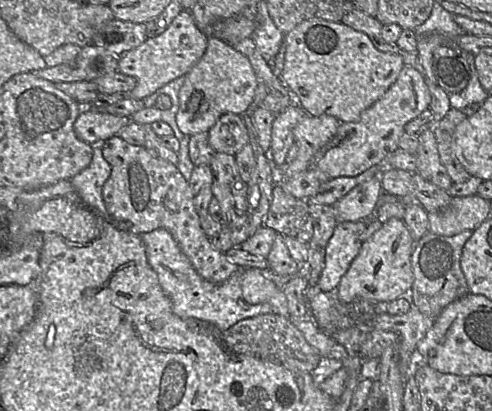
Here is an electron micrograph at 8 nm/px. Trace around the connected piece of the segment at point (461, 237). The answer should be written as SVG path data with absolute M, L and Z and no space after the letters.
M465 230L454 236L443 236L428 231L415 243L411 256L414 279L408 297L412 306L425 316L436 319L447 305L469 293L460 259L463 247L472 233L473 230Z

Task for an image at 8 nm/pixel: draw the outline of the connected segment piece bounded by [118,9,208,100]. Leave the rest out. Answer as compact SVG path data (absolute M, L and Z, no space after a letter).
M181 10L163 33L147 38L136 48L118 56L118 71L137 80L136 86L125 96L143 100L174 79L186 75L203 56L207 41L208 37L196 26L191 13Z

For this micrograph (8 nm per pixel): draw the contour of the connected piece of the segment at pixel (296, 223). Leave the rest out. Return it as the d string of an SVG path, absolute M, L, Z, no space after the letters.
M277 182L264 226L285 237L290 236L308 243L313 236L309 203L309 200L294 197Z

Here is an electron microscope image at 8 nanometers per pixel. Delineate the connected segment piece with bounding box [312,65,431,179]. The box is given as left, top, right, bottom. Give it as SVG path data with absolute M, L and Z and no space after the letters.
M404 65L397 80L357 121L340 124L335 136L316 152L312 165L332 179L357 176L374 165L383 164L398 149L405 125L427 109L430 102L430 91L421 73Z

